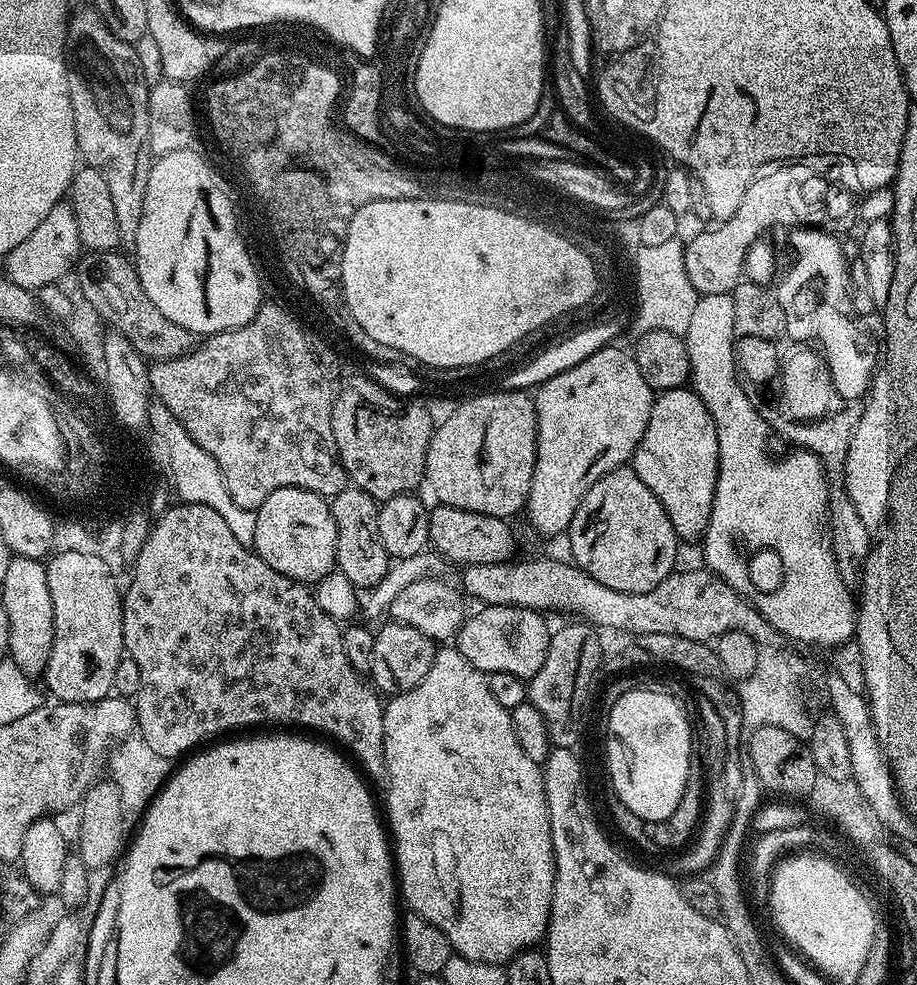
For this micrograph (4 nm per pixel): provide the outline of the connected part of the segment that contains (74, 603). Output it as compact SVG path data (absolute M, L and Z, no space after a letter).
M77 551L56 552L47 561L46 582L50 586L50 602L54 602L54 638L42 683L52 691L53 701L62 704L94 704L97 700L105 700L112 692L114 669L126 653L122 630L122 588L116 585L112 568L107 563L109 561L103 556L78 554Z

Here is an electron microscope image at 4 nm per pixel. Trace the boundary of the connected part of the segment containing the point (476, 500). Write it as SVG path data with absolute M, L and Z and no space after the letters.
M488 390L488 398L470 402L444 428L433 431L424 472L427 487L430 486L437 503L488 517L511 519L527 505L536 461L536 440L537 414L531 395L506 390L506 396L500 396L496 390Z

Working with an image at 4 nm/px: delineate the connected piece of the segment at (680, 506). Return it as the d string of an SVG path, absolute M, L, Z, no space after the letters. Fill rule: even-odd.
M691 387L661 391L653 399L650 422L630 467L650 486L654 498L662 502L681 541L703 537L710 522L718 478L718 434L710 410L706 410L702 398Z

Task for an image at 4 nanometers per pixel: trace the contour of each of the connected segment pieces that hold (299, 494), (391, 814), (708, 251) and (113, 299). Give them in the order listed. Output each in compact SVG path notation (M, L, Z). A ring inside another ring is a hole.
M283 488L274 490L262 506L255 509L257 521L255 523L254 538L251 547L278 574L286 574L291 580L298 580L301 584L315 585L326 574L330 574L336 567L336 543L338 530L334 526L334 518L329 501L323 496L314 494L305 488Z
M454 646L441 647L426 676L413 689L393 695L384 704L384 757L388 771L386 824L394 841L394 868L398 873L398 888L402 893L403 903L405 900L415 915L438 926L438 930L446 934L455 955L465 956L474 962L503 965L519 952L535 949L539 945L536 943L539 940L541 943L548 931L556 873L544 774L541 765L536 764L534 758L529 758L522 751L522 746L518 746L518 738L514 738L512 713L496 701L494 694L490 694L487 675L479 672L470 662L466 662L466 658L462 658L462 654Z
M799 162L769 167L763 174L757 175L750 186L746 186L746 194L742 194L742 202L730 219L712 226L716 228L709 227L684 244L686 274L697 294L731 293L741 284L745 273L740 262L740 248L744 248L744 236L752 236L756 228L776 224L788 230L792 228L788 220L796 221L796 216L800 216L800 220L824 220L824 212L832 212L832 216L840 212L840 208L836 208L836 196L824 188L828 177L823 174L815 176L812 172L815 171L811 167Z
M113 250L95 257L96 265L89 270L88 277L84 280L83 299L88 300L90 306L109 329L115 330L128 339L144 360L148 362L178 358L184 353L192 351L194 347L193 333L187 332L185 328L174 322L170 322L170 318L166 318L166 314L162 314L162 310L158 310L158 306L154 306L154 302L150 302L150 298L146 298L146 290L142 290L142 282L136 273L135 263L129 257L127 260L126 257L119 256L118 253L119 251Z

